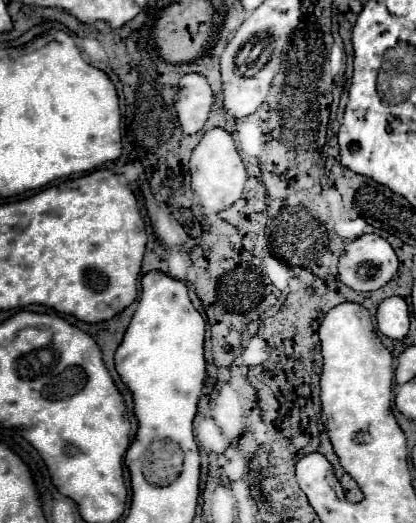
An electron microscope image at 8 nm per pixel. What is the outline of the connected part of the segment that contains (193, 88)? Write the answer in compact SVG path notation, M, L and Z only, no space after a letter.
M187 74L179 82L175 110L183 134L197 134L213 106L213 92L201 74Z

